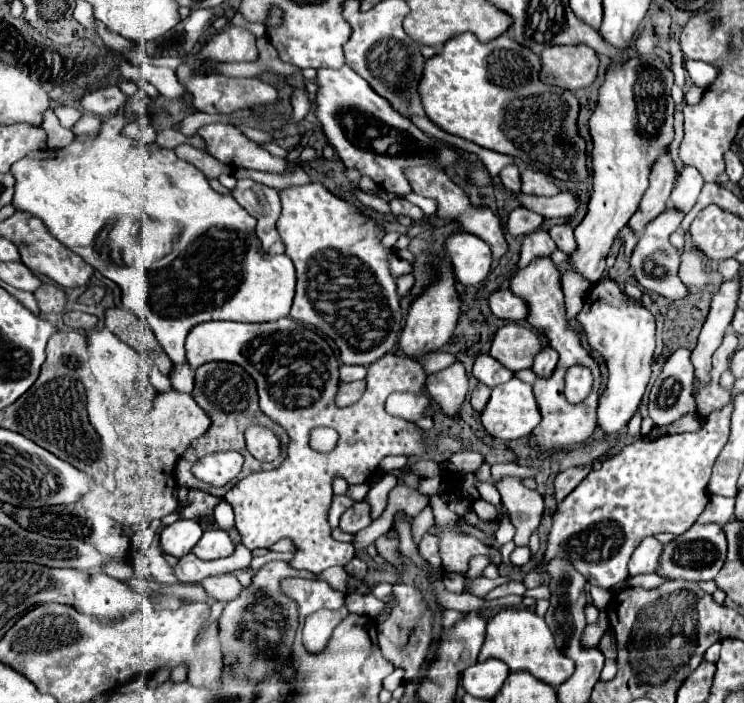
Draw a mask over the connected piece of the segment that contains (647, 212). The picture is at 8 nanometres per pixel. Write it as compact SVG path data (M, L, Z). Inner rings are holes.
M666 151L652 165L650 187L646 189L636 213L628 221L628 227L634 233L640 233L650 219L660 215L668 207L668 199L670 199L670 193L674 189L674 183L676 183L676 167L674 167L670 151Z

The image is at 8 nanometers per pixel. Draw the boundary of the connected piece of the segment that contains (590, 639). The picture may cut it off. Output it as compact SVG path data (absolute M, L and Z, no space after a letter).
M602 611L600 623L598 625L586 625L586 629L582 633L582 645L584 645L584 649L590 649L590 647L598 645L600 639L602 639L602 633L606 633L606 629L608 629L608 619L606 619L606 613Z

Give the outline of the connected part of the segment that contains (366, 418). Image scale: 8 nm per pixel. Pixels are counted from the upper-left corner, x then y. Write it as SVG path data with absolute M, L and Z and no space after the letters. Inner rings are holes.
M282 317L278 321L270 323L232 323L232 321L210 321L196 325L190 335L186 337L186 361L192 369L198 369L200 365L208 361L230 361L244 367L252 379L258 385L260 395L260 409L264 415L268 415L274 423L280 423L282 429L288 433L288 455L282 461L278 469L272 471L258 471L244 479L240 479L226 495L224 499L232 505L234 517L236 517L236 529L242 535L242 543L248 549L266 547L270 549L278 539L290 537L296 545L296 555L290 561L296 569L308 569L312 573L320 573L332 565L346 565L354 557L354 545L352 543L340 543L332 539L330 535L330 523L328 523L328 511L332 503L332 481L336 477L346 479L350 485L354 483L366 483L372 479L372 475L378 469L378 463L386 455L424 455L428 451L428 445L424 441L422 429L414 425L412 421L404 421L400 417L394 417L386 413L384 403L390 393L420 393L426 383L426 373L422 367L404 357L390 353L382 357L378 363L374 363L367 369L366 389L362 399L356 403L356 409L340 409L334 403L334 395L338 389L338 367L340 361L334 355L332 347L324 337L320 337L314 329L290 319ZM312 427L332 427L338 431L340 439L334 451L330 453L318 453L310 449L308 437Z

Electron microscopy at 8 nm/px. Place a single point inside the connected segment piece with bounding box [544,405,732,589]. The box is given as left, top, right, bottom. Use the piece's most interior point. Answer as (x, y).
(659, 486)

